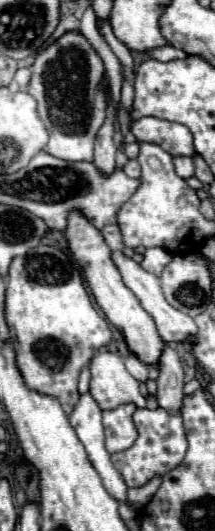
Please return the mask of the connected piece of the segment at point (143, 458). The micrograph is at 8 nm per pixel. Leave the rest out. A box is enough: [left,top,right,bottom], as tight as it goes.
[110,408,188,488]

